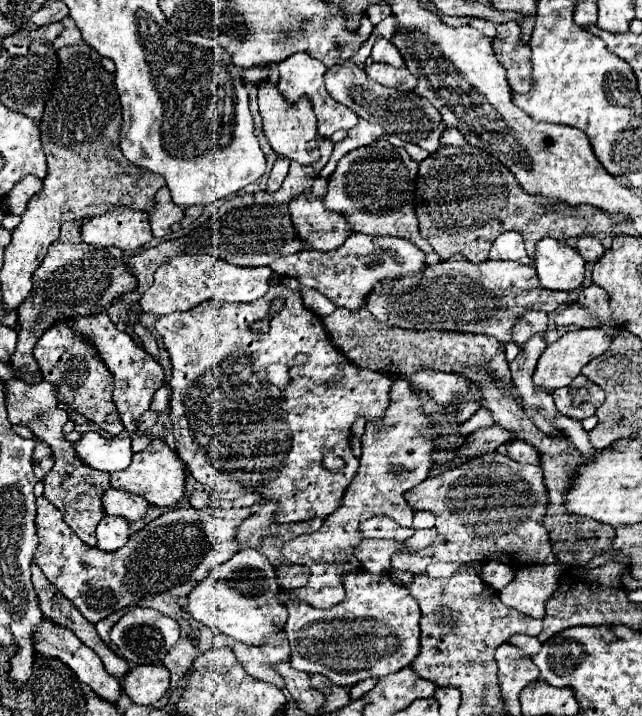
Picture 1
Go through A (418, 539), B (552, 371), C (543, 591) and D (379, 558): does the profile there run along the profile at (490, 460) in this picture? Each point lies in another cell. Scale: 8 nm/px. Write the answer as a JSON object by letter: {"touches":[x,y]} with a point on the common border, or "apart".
{"A":{"touches":[428,545]},"B":"apart","C":{"touches":[535,564]},"D":{"touches":[392,555]}}

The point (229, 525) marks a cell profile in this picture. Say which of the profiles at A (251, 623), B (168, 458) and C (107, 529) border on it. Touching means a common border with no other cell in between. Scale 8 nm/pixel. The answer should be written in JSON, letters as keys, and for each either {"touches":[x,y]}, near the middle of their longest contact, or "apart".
{"A":{"touches":[219,565]},"B":{"touches":[168,508]},"C":{"touches":[114,549]}}

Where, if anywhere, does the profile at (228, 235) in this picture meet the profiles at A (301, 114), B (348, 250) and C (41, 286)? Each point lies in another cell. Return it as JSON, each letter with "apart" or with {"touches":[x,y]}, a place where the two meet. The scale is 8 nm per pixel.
{"A":{"touches":[310,163]},"B":{"touches":[286,255]},"C":{"touches":[134,278]}}

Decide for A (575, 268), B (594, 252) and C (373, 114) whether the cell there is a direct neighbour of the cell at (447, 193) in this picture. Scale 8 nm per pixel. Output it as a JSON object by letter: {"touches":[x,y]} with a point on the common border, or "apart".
{"A":{"touches":[546,237]},"B":{"touches":[586,235]},"C":{"touches":[435,150]}}

